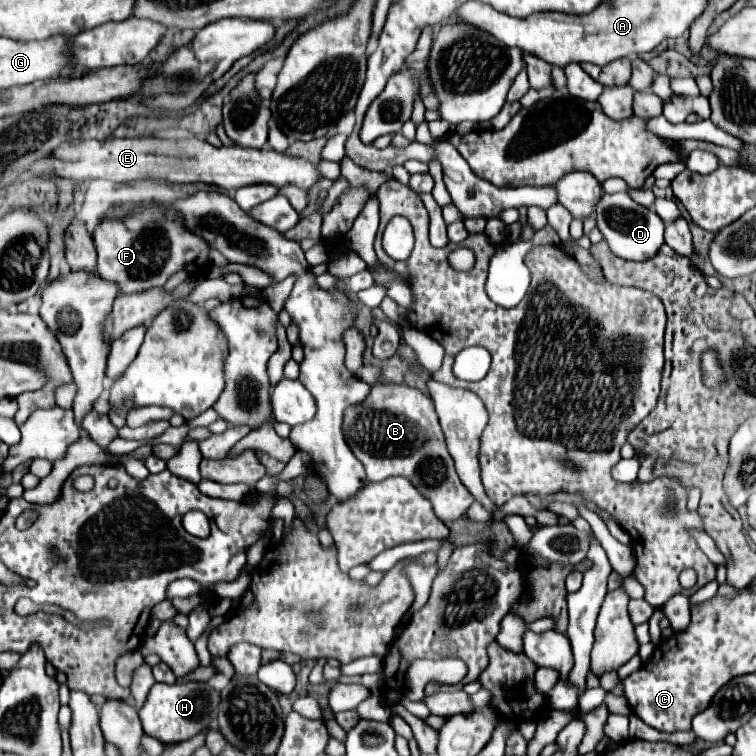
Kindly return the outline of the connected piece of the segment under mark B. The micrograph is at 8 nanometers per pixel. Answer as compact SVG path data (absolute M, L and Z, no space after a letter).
M375 384L361 404L343 414L343 436L351 452L363 462L367 480L407 476L423 492L443 522L455 522L475 500L455 472L433 400L407 384Z

